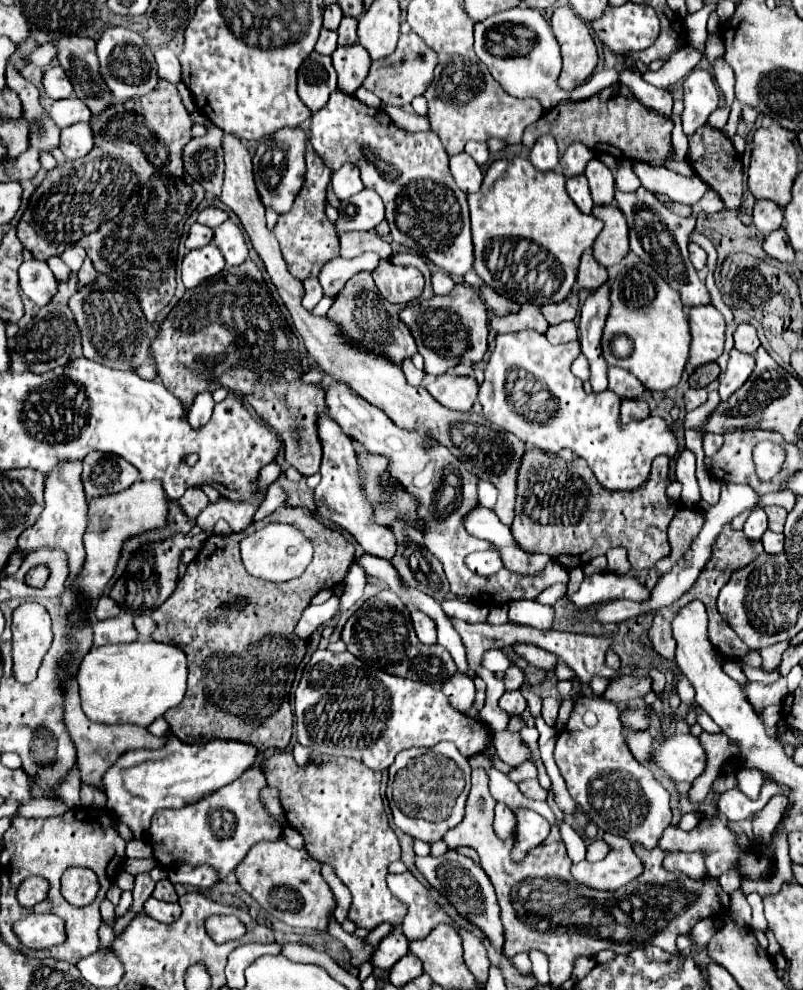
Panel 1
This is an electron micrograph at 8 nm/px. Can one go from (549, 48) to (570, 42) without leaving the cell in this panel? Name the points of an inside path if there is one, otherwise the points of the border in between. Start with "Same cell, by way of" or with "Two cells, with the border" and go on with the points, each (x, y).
Two cells, with the border (550, 23), (562, 53), (562, 71), (558, 78), (559, 87), (565, 91), (573, 92), (576, 87), (587, 82), (594, 73)

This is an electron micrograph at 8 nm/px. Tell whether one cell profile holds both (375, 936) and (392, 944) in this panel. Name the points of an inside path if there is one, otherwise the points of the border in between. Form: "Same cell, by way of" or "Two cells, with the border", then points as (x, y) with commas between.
Two cells, with the border (376, 946), (383, 939), (385, 939), (387, 935), (390, 935), (393, 931), (395, 931), (396, 928)

